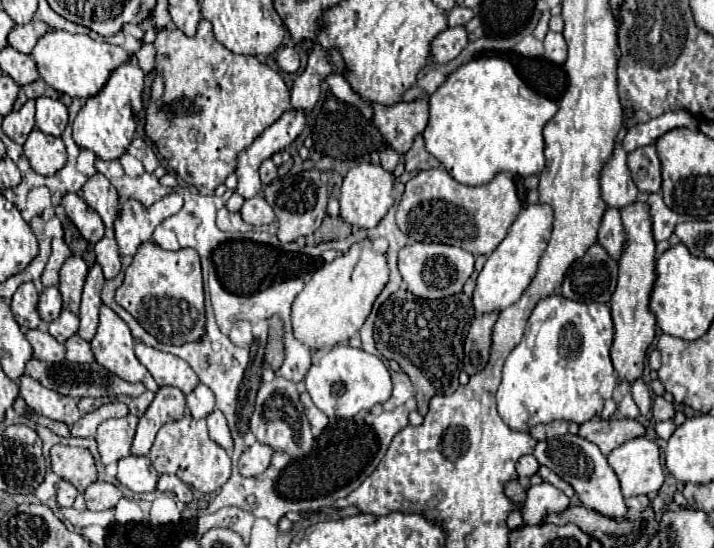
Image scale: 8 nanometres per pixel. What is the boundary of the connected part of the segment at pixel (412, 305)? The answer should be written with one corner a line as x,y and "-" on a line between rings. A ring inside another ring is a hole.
401,288
381,304
375,320
377,350
383,358
395,360
409,376
415,388
417,410
423,416
429,410
429,400
433,396
449,396
459,388
463,342
473,320
473,302
463,292
441,300
423,300

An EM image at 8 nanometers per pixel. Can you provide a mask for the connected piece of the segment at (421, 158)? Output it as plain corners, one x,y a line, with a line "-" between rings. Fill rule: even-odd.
417,136
413,148
405,154
405,170
407,172
411,172
411,170
429,170
429,168
437,168
437,166
439,166
439,160
433,158
425,150
421,136

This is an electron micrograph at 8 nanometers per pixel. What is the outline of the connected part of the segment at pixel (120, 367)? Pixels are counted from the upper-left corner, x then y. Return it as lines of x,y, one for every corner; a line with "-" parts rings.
101,306
99,328
91,340
95,360
127,382
143,382
147,390
157,390
153,376
137,360
129,326
107,306

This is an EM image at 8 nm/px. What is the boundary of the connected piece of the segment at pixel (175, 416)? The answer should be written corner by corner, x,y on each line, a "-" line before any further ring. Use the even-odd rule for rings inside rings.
173,386
159,388
153,404
139,418
137,434
135,434
135,440
131,446
131,454
145,456
151,450
159,428
167,422
181,420
183,414
185,414
185,394

